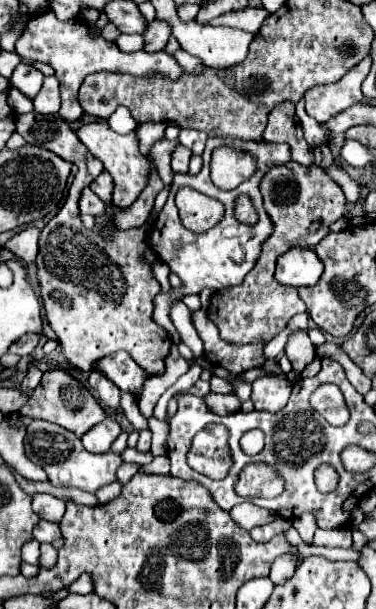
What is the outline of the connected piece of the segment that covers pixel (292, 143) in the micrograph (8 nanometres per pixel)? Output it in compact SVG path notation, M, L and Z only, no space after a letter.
M283 101L275 105L269 113L269 123L263 133L267 143L285 143L291 149L291 159L303 165L313 163L313 149L303 137L303 129L295 115L295 105L291 101Z

